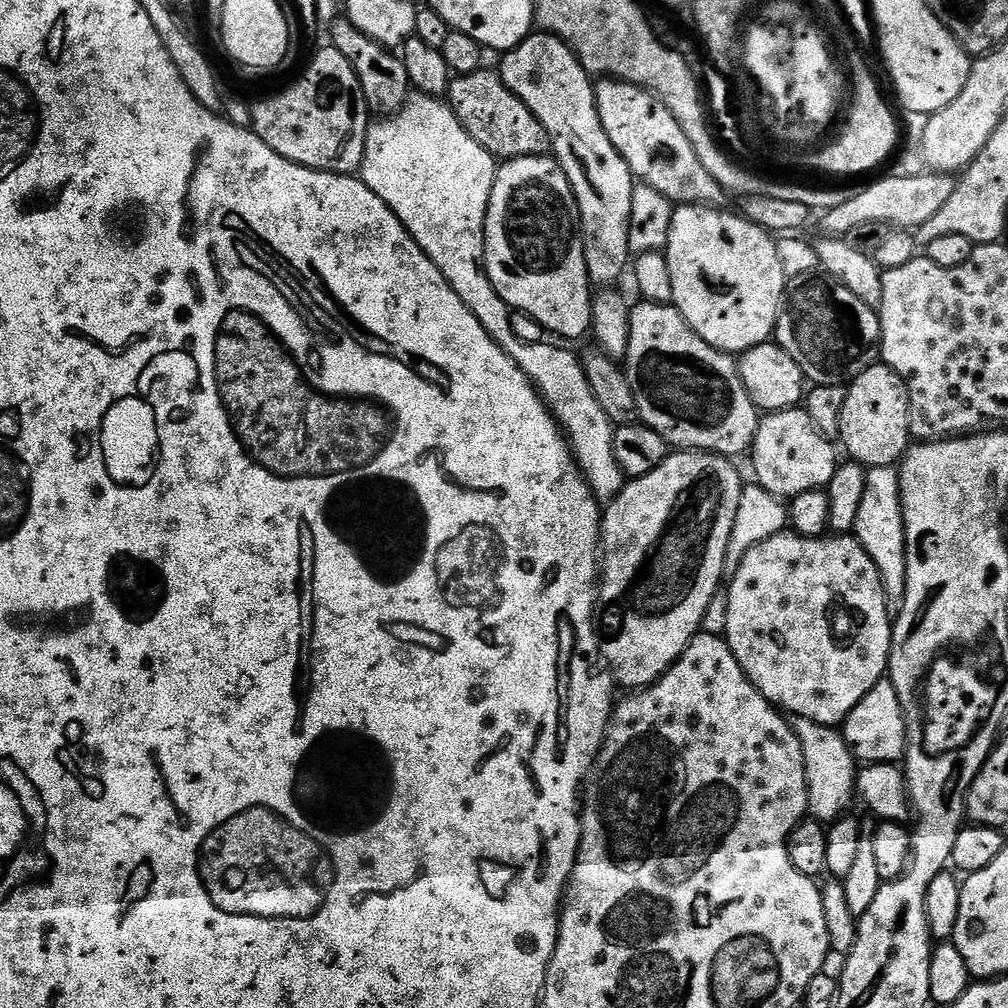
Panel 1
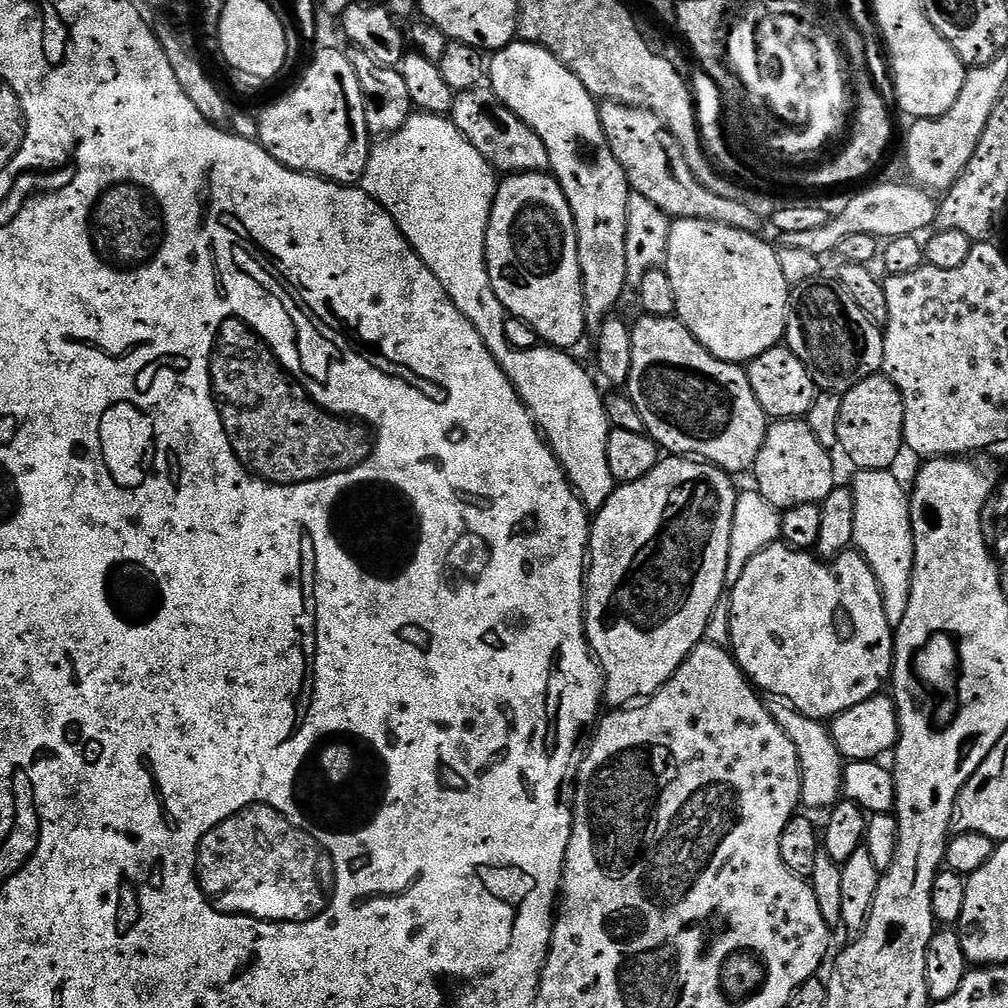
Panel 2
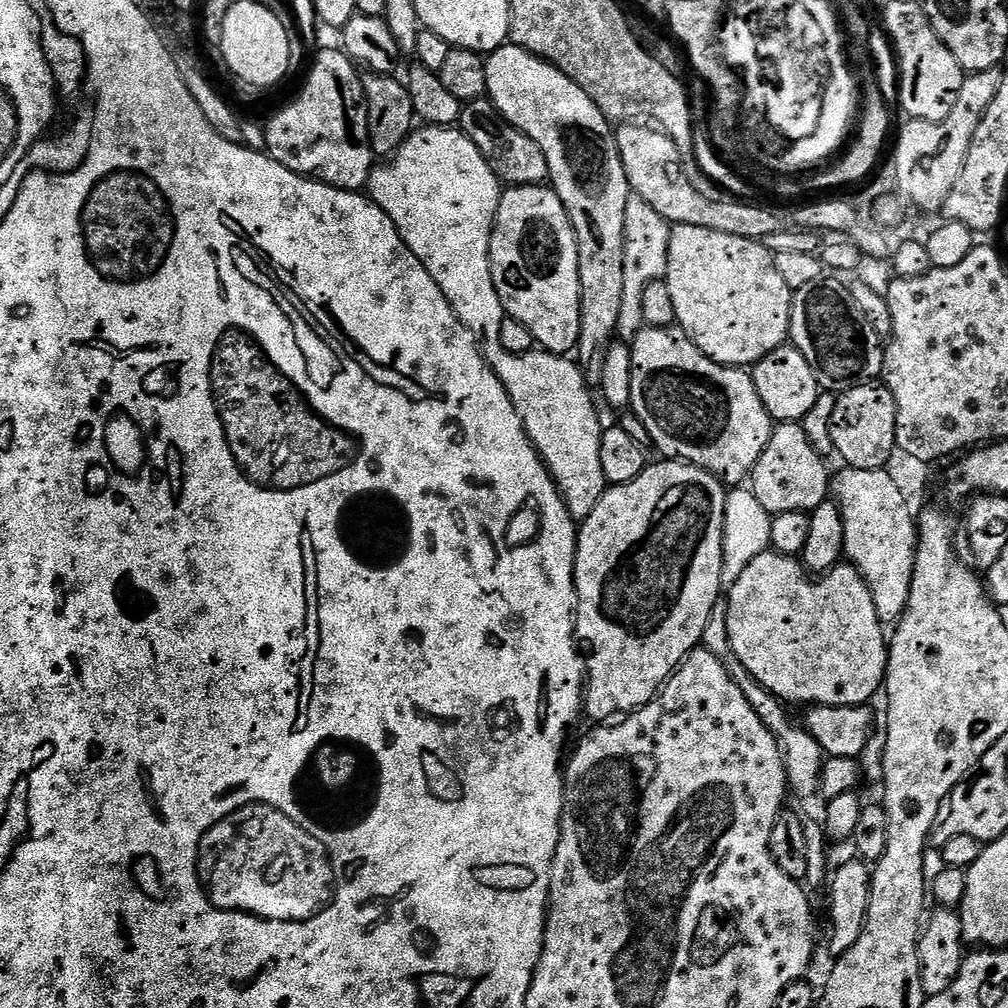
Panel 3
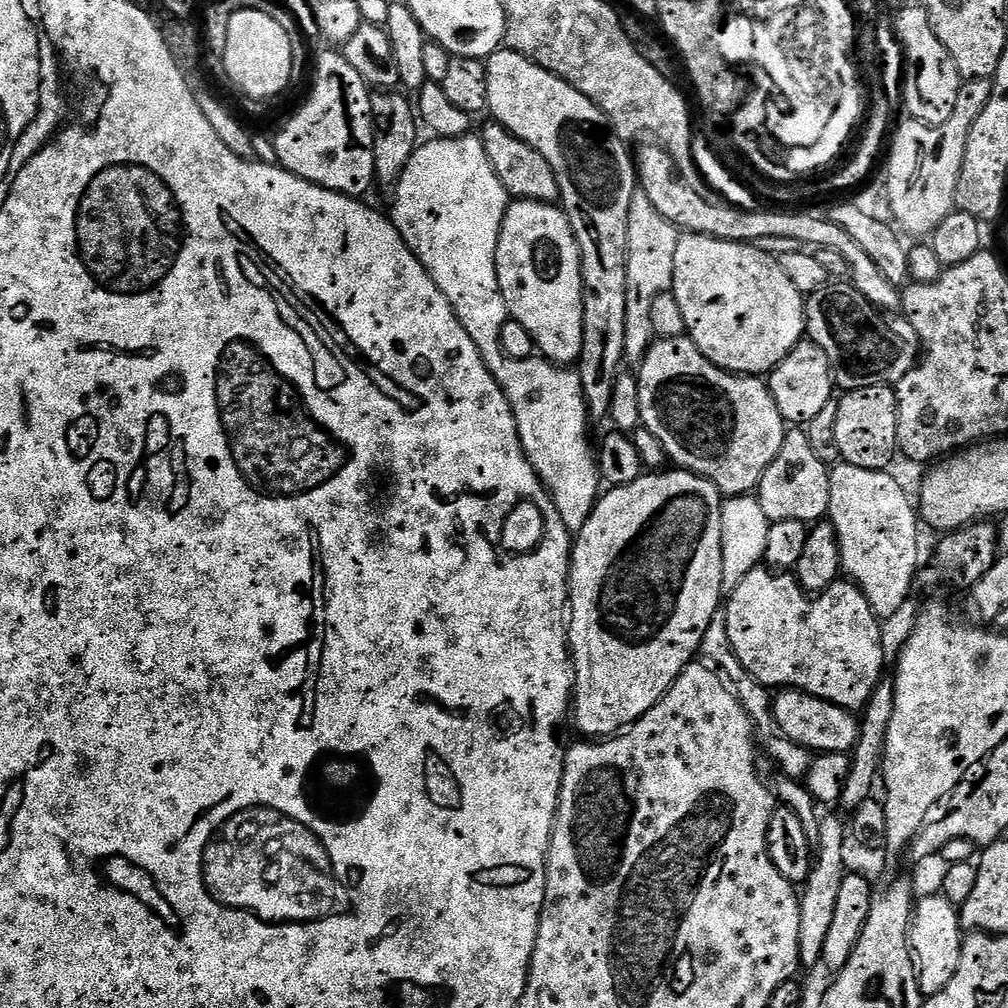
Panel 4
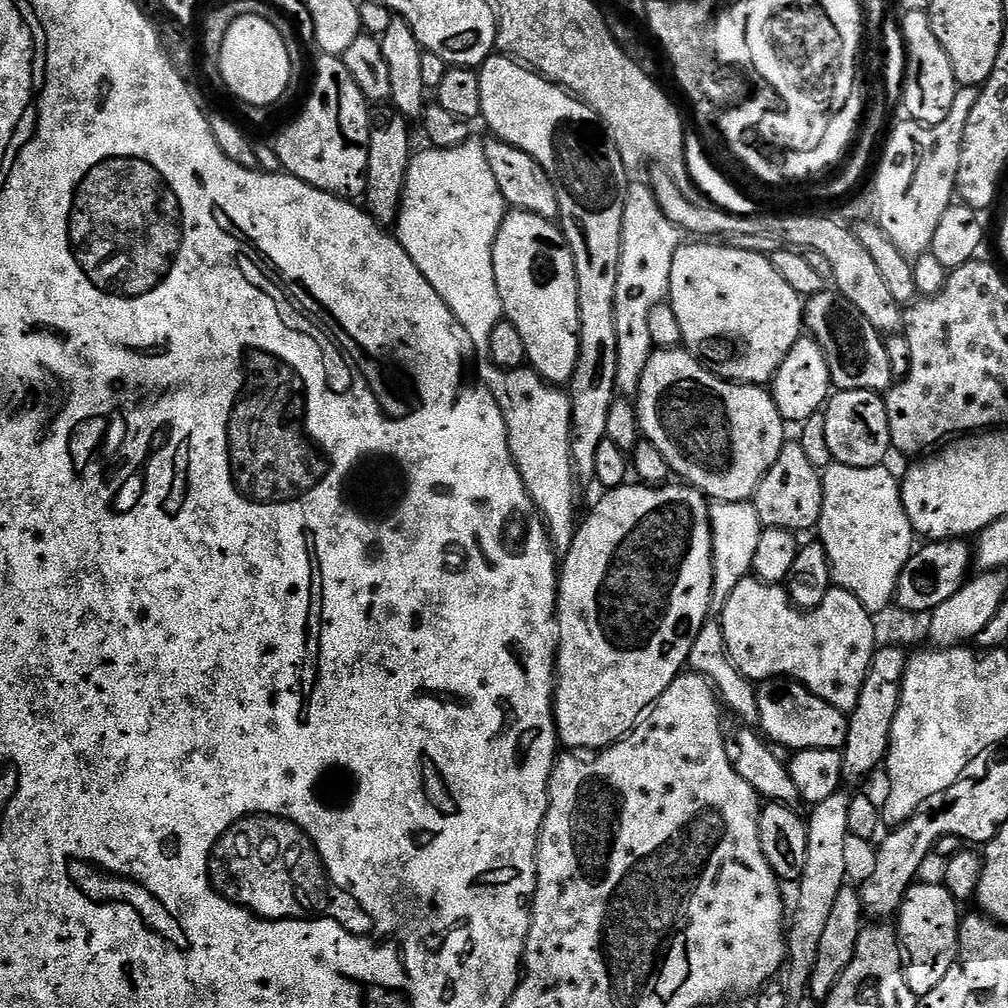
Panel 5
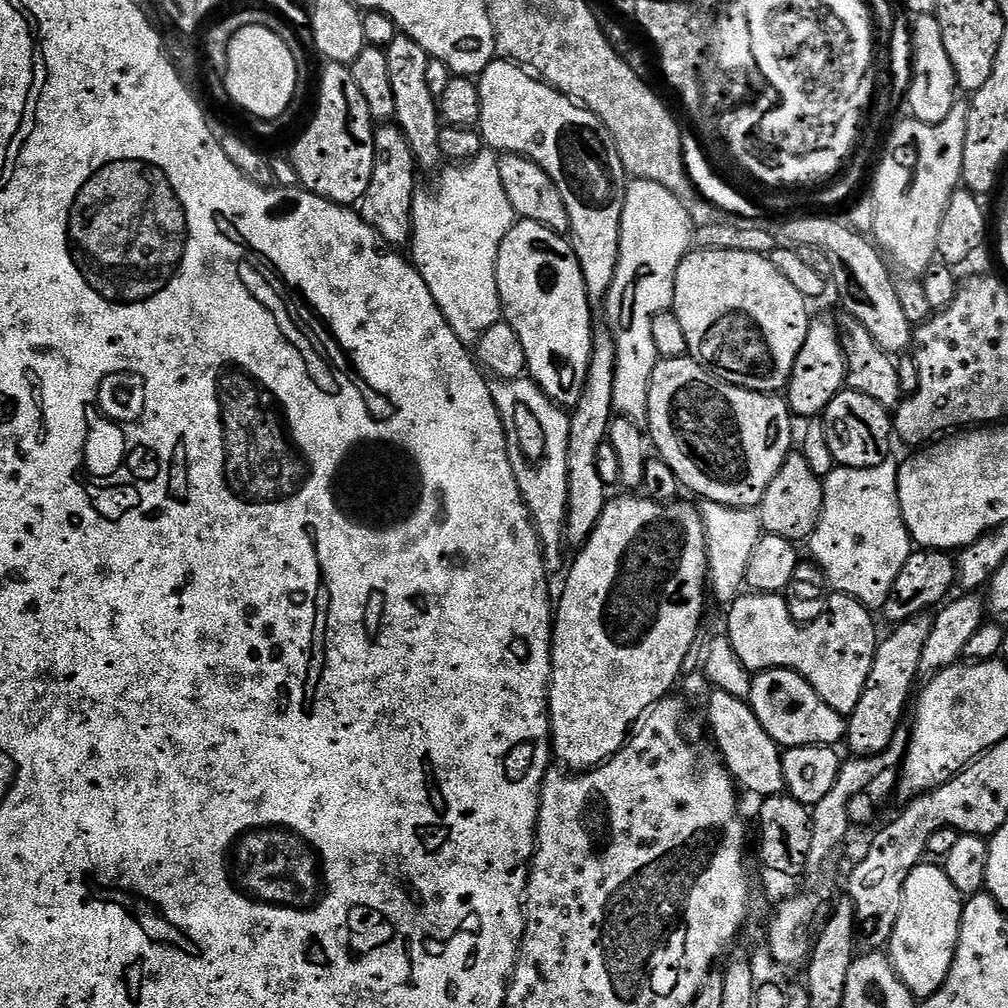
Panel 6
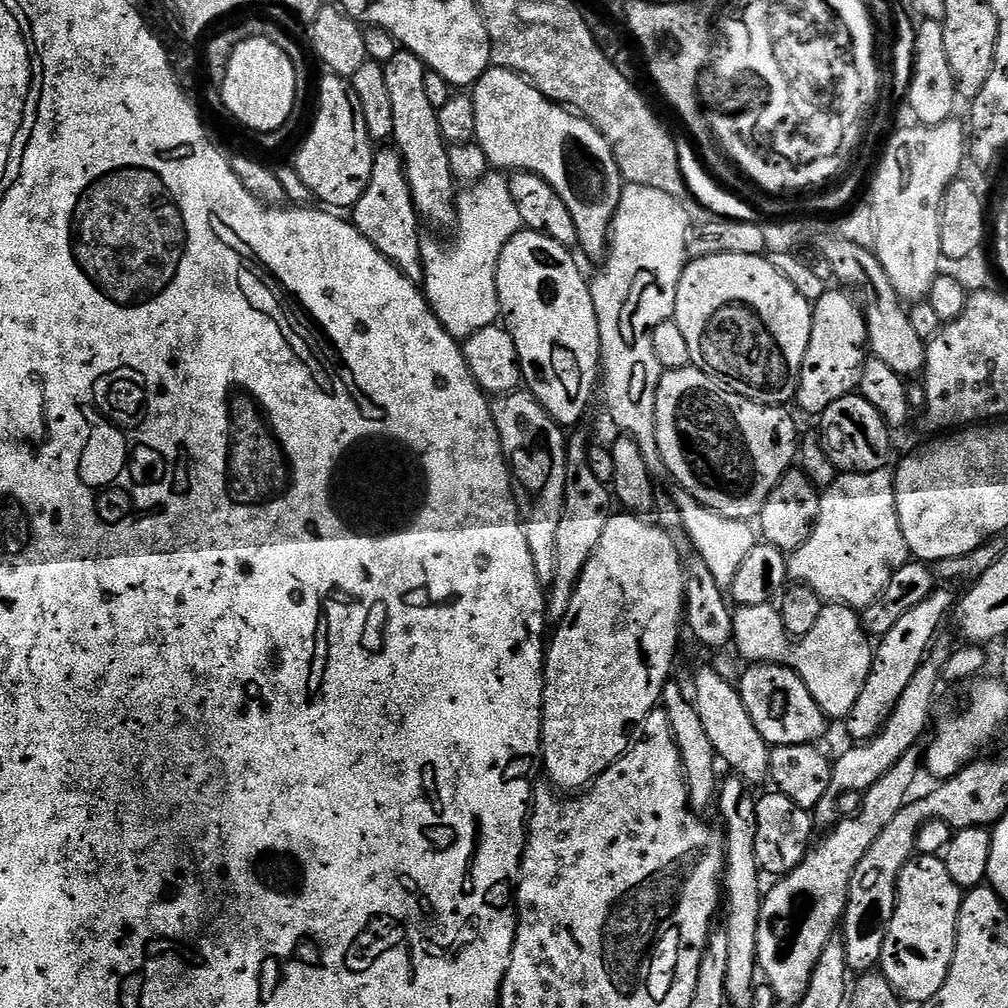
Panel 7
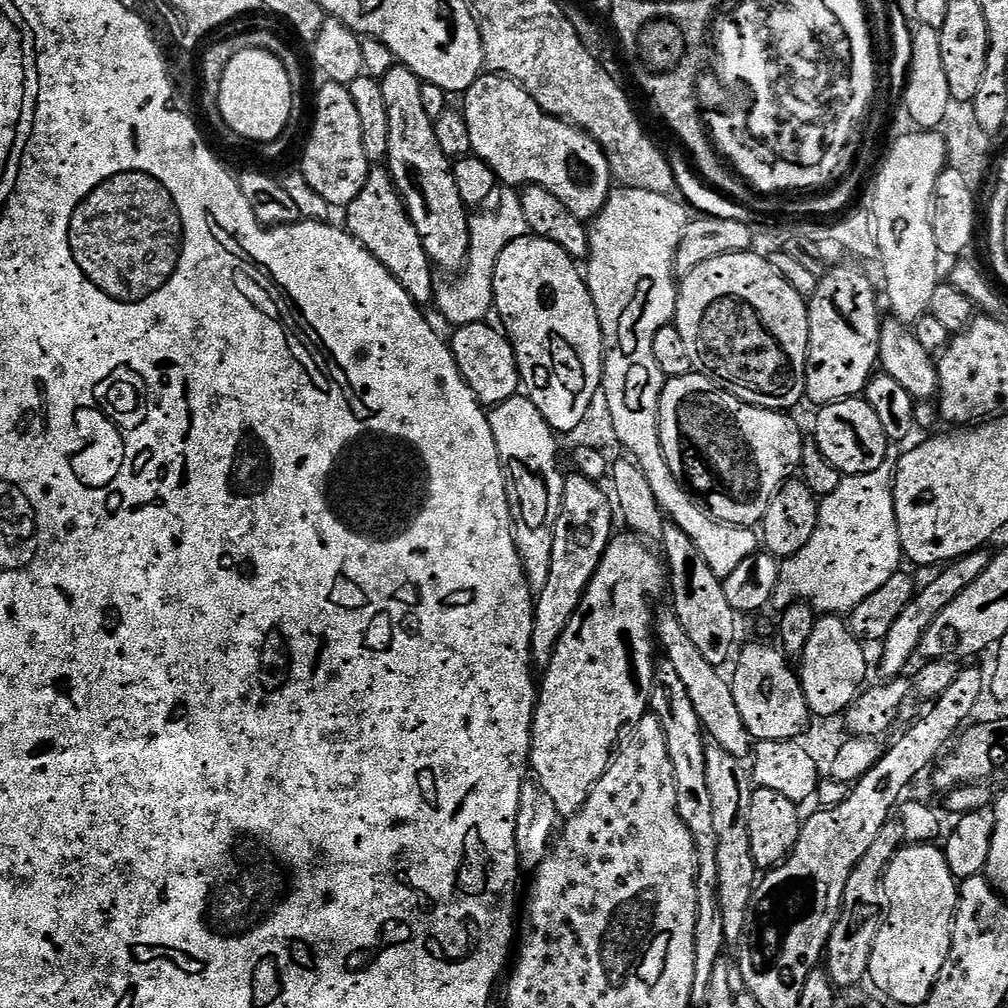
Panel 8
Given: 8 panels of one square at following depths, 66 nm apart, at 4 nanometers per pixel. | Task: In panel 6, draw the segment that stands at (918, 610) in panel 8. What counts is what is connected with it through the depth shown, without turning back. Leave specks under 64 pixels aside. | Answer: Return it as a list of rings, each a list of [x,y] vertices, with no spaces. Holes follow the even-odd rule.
[[[928,614],[914,616],[895,625],[892,633],[877,643],[874,666],[870,666],[870,678],[866,678],[862,698],[858,698],[858,706],[854,706],[852,715],[846,720],[846,745],[853,757],[882,754],[890,746],[894,734],[901,731],[900,719],[907,706],[909,709],[912,683],[920,676],[919,663],[922,662],[923,647],[926,646],[932,621],[933,617]]]

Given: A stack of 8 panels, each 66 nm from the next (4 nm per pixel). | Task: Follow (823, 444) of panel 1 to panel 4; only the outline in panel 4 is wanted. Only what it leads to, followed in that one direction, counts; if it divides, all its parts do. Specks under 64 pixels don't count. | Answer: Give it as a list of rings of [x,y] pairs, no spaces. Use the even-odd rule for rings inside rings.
[[[785,431],[784,441],[770,466],[762,474],[758,485],[758,499],[771,523],[802,522],[809,526],[823,521],[830,502],[830,468],[814,454],[807,431]]]

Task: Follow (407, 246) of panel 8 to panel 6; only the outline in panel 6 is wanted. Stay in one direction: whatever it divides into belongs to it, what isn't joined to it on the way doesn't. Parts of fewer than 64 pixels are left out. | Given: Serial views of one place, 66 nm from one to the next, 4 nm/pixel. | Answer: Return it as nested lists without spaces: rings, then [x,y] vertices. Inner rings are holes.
[[[388,122],[377,127],[376,161],[372,171],[370,186],[366,186],[364,199],[358,205],[361,218],[376,231],[376,235],[388,246],[407,245],[412,238],[412,203],[418,191],[416,172],[418,165],[404,131],[395,123]]]

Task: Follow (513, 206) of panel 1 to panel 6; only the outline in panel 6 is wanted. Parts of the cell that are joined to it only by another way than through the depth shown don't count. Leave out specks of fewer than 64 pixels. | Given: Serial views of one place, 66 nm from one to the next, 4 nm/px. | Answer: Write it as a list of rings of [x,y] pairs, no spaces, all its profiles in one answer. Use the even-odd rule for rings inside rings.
[[[517,219],[506,234],[498,250],[496,263],[498,294],[503,323],[509,324],[526,350],[527,375],[556,404],[565,410],[575,408],[586,384],[592,353],[593,301],[586,290],[584,275],[575,251],[561,233],[550,230],[538,222]]]

